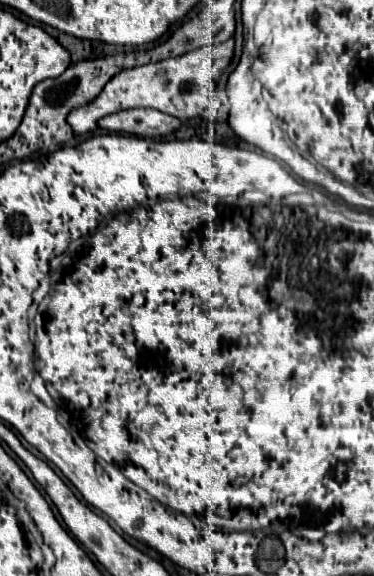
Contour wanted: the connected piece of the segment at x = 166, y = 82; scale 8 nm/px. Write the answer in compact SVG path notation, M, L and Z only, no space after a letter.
M227 40L223 44L205 46L177 58L167 58L163 62L123 70L105 84L101 94L95 100L91 100L91 104L71 110L67 122L71 124L71 130L75 134L87 134L97 128L95 120L129 108L155 108L179 120L195 118L205 112L209 98L209 80L219 78L219 74L227 68L227 64L233 58L233 46L235 40Z

